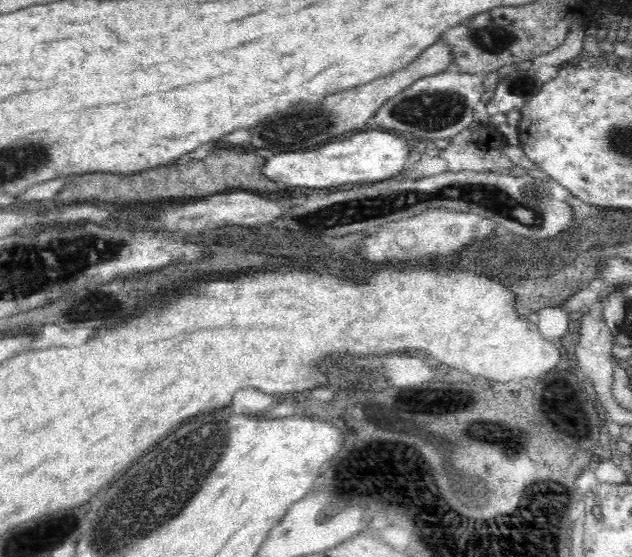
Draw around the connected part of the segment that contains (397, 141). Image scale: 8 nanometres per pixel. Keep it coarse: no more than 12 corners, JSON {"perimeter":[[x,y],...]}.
{"perimeter":[[362,132],[268,156],[262,174],[333,189],[402,172],[407,136]]}

